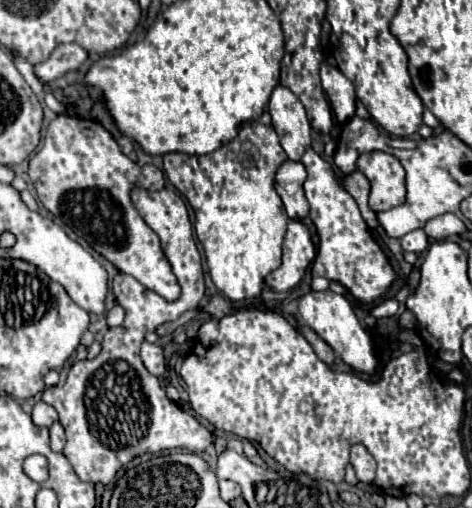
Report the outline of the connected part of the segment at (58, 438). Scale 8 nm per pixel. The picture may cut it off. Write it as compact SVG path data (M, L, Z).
M54 422L50 426L50 448L54 452L60 452L64 448L64 428L60 426L60 422Z

